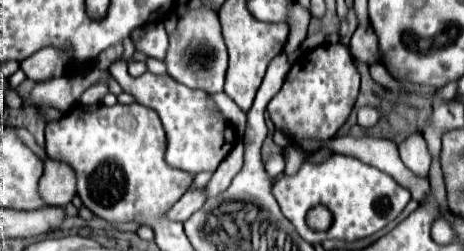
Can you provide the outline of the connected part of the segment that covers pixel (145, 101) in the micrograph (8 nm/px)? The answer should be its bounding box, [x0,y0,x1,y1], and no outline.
[108,60,236,175]

